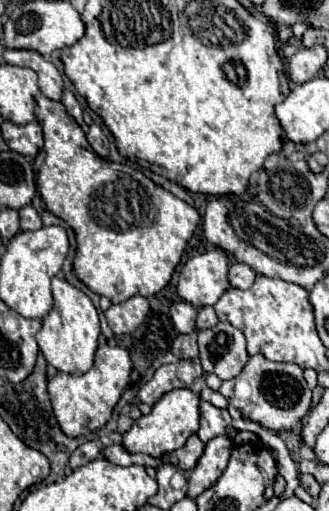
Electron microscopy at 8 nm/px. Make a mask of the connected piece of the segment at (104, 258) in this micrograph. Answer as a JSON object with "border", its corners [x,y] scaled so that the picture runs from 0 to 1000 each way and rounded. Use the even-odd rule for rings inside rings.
{"border":[[[125,190],[112,194],[106,229],[131,252],[137,272],[137,284],[100,319],[112,378],[125,382],[137,409],[167,425],[191,429],[228,452],[234,468],[234,499],[222,511],[228,542],[246,554],[258,554],[283,573],[325,581],[337,593],[386,589],[404,577],[459,581],[495,562],[508,562],[532,523],[550,511],[556,487],[605,436],[605,417],[562,393],[538,389],[508,370],[471,362],[429,335],[398,331],[392,323],[337,319],[289,303],[252,252],[198,217],[191,202]]]}

